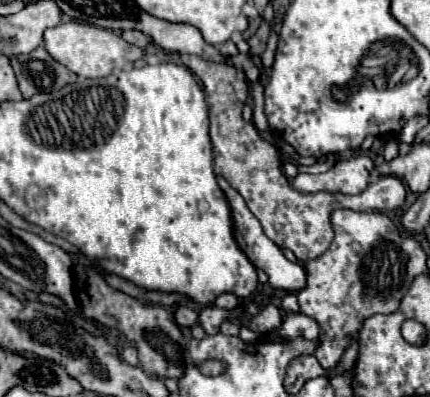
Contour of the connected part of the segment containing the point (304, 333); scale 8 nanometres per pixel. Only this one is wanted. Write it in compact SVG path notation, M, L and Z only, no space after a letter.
M286 313L284 315L284 321L282 321L282 329L280 331L274 331L282 337L306 337L308 341L320 341L322 333L320 333L320 325L312 319L312 317L306 317L302 313Z

